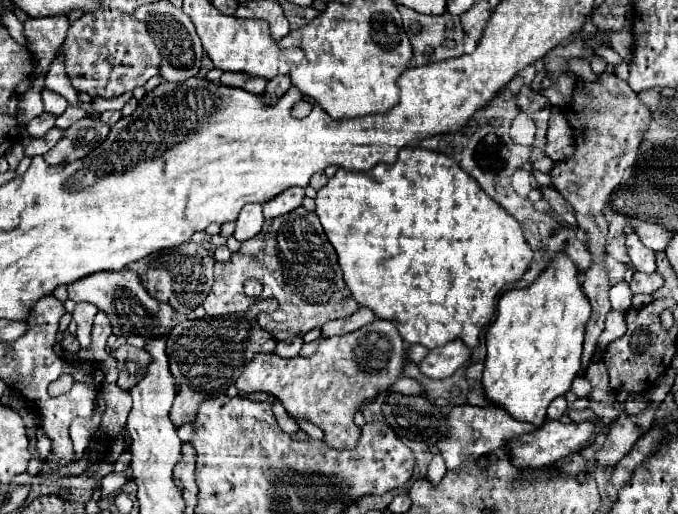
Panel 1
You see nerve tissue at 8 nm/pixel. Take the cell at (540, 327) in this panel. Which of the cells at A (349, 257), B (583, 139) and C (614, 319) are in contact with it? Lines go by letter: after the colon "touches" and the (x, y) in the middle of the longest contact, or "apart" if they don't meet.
A: touches (494, 312)
B: touches (584, 327)
C: apart

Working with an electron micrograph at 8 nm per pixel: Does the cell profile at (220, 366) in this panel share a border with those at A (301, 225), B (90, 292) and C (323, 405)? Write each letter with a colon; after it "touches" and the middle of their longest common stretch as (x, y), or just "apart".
A: touches (264, 330)
B: touches (170, 332)
C: touches (249, 362)

